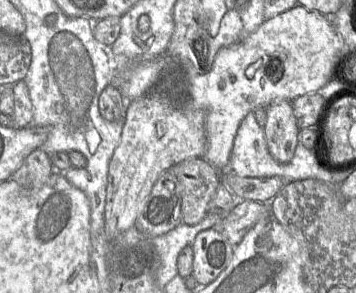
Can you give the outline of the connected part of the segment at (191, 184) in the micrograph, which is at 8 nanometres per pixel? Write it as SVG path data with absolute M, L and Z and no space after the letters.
M204 157L186 159L170 169L180 185L182 223L195 225L209 212L209 203L221 183L221 174Z

